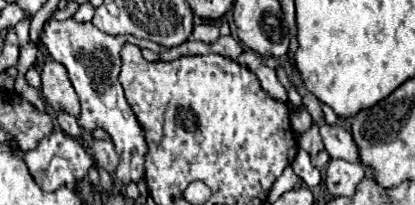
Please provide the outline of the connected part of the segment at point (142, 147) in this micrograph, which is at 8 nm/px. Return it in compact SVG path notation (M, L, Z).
M50 17L42 31L40 31L40 43L44 45L44 49L48 51L48 55L62 63L70 75L70 81L80 97L80 117L78 123L82 129L86 131L94 131L94 129L104 129L112 135L116 153L120 157L118 169L116 169L116 179L120 179L124 185L134 181L138 183L140 179L144 179L144 157L146 157L146 139L144 139L144 131L140 127L140 123L136 121L136 115L132 113L122 85L118 81L118 73L120 73L120 51L124 47L124 43L134 43L138 47L146 47L152 49L154 53L162 53L162 47L158 43L146 41L146 39L136 39L132 35L108 35L102 33L93 23L80 23L74 17L68 17L64 21L58 21L54 17Z

